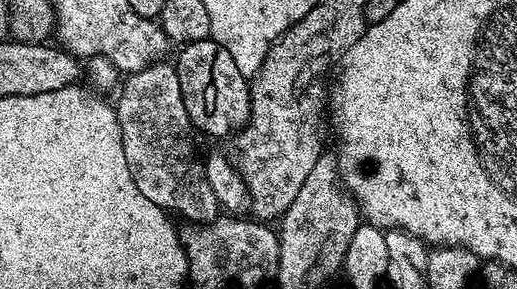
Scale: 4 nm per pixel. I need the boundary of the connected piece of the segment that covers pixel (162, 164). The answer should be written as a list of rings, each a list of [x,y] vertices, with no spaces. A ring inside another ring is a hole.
[[[158,61],[149,64],[141,71],[132,72],[126,79],[119,91],[121,96],[118,97],[117,103],[115,102],[115,110],[123,137],[123,153],[127,157],[127,165],[131,169],[139,193],[143,193],[147,201],[159,205],[162,211],[172,213],[174,216],[182,215],[190,224],[213,222],[219,215],[219,208],[211,193],[211,185],[207,185],[205,180],[202,164],[193,156],[195,131],[183,105],[183,93],[179,89],[176,66],[169,61]]]

